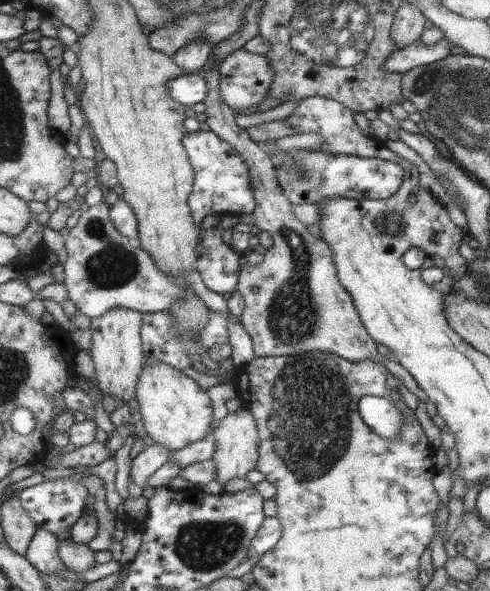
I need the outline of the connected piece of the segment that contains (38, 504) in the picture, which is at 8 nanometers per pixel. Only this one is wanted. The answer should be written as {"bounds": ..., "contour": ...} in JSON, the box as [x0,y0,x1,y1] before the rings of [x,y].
{"bounds":[17,466,91,540],"contour":[[[75,466],[74,475],[64,479],[44,481],[39,485],[31,486],[20,490],[17,493],[23,509],[36,521],[37,525],[47,528],[47,531],[54,533],[60,540],[65,540],[70,535],[70,527],[81,517],[82,507],[86,497],[89,495],[87,488],[81,484],[84,477],[91,476],[91,470],[85,466]]]}

